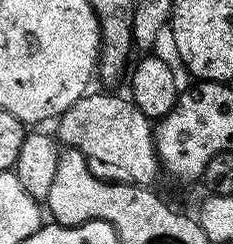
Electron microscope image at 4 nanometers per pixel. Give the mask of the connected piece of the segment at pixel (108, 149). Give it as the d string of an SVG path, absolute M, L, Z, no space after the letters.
M82 95L57 120L57 139L64 148L79 151L92 164L104 163L116 171L116 176L130 181L136 187L150 188L151 182L161 175L159 159L155 155L153 123L137 109L129 97L119 95Z

